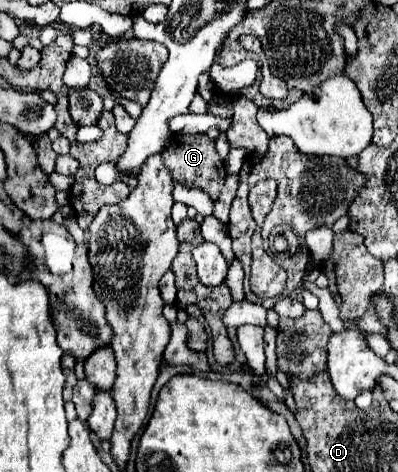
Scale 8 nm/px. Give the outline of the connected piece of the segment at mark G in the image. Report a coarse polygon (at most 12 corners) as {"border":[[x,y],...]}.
{"border":[[177,134],[163,150],[173,180],[213,200],[225,164],[207,134]]}

